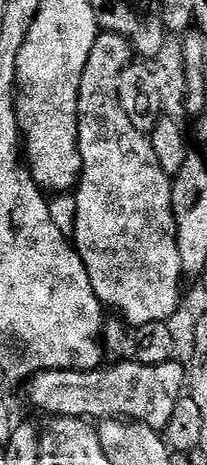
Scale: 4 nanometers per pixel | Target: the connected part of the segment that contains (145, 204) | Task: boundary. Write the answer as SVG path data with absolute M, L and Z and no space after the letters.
M100 31L98 38L93 42L93 50L89 50L89 62L85 62L85 74L81 74L81 86L79 87L79 97L77 98L77 114L79 115L79 154L83 172L79 175L79 183L73 192L73 197L77 204L73 243L81 262L85 262L85 270L89 274L89 282L93 284L93 290L97 294L99 303L103 305L104 309L111 311L112 308L124 325L136 329L141 326L149 326L149 322L167 322L172 319L170 316L178 310L179 303L183 300L185 273L181 266L181 254L177 251L177 226L175 225L173 206L171 205L172 177L167 176L161 168L161 163L157 160L150 139L144 133L139 132L137 126L133 126L133 122L129 122L129 118L119 101L119 75L127 69L127 65L132 63L132 60L131 45L126 40L121 39L120 36L112 32Z

